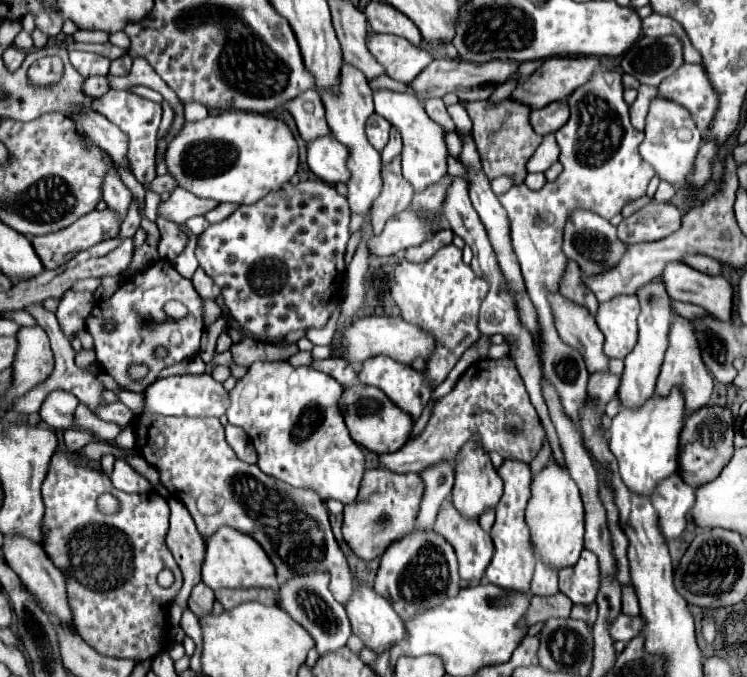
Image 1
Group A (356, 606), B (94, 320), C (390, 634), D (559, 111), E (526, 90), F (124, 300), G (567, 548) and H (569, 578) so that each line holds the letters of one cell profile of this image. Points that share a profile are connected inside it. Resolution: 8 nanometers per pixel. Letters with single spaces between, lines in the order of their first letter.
A C
B F
D
E
G
H

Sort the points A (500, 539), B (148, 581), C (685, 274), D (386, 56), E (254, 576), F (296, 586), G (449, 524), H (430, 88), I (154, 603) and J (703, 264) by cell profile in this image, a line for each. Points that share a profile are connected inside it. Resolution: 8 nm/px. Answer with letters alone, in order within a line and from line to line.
A
B I
C
D
E
F
G
H
J

